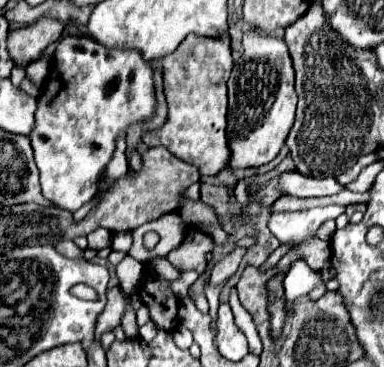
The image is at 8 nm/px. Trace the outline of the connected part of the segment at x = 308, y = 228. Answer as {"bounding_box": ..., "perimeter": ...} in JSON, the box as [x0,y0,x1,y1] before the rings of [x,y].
{"bounding_box":[268,205,345,249],"perimeter":[[[329,205],[322,209],[308,209],[308,211],[272,213],[268,227],[282,245],[296,249],[308,237],[316,237],[320,225],[328,219],[334,219],[343,214],[345,208],[345,206]]]}

